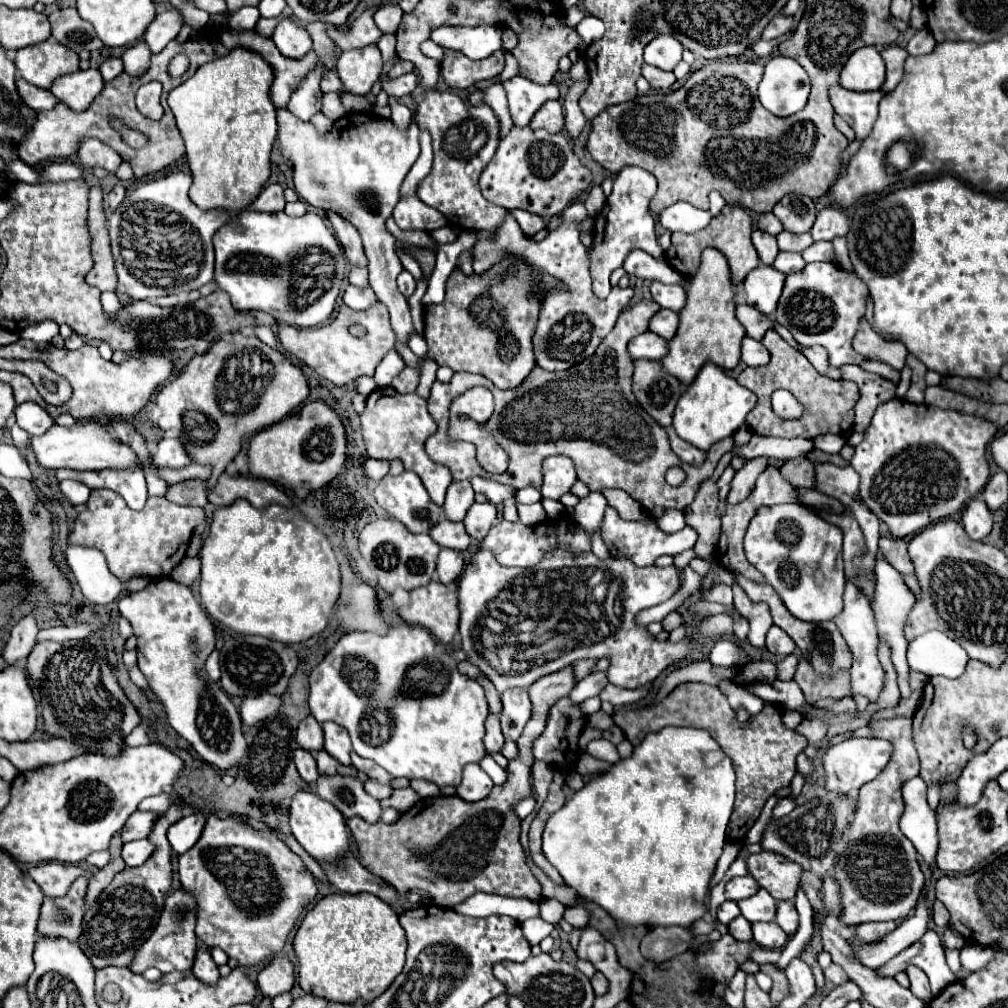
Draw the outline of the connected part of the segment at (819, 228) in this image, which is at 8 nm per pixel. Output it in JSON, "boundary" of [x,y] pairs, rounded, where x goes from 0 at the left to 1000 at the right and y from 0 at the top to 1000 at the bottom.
{"boundary":[[[819,204],[812,210],[810,220],[804,228],[808,238],[825,238],[829,234],[839,234],[841,230],[841,214],[835,206]]]}

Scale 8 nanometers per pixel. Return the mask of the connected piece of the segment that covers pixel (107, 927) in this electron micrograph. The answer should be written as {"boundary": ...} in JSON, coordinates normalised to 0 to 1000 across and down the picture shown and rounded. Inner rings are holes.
{"boundary":[[[171,800],[153,819],[153,827],[149,833],[155,837],[155,845],[137,861],[127,861],[115,867],[113,875],[97,889],[93,897],[89,897],[83,907],[83,927],[77,931],[83,946],[93,954],[95,960],[103,958],[129,958],[135,942],[143,933],[153,925],[157,911],[163,901],[163,891],[171,877],[171,859],[169,859],[169,837],[165,831],[167,819],[181,812],[181,802]]]}

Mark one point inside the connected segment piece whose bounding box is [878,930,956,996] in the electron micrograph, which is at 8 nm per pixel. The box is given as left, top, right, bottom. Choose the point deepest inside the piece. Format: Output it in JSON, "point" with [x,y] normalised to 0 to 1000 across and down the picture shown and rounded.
{"point":[920,945]}

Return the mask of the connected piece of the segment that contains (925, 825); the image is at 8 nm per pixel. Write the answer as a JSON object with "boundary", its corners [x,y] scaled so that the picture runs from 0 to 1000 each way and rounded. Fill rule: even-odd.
{"boundary":[[[909,770],[895,780],[895,786],[899,804],[893,812],[893,823],[907,837],[917,857],[925,861],[931,847],[931,819],[929,806],[919,796],[919,778]]]}

